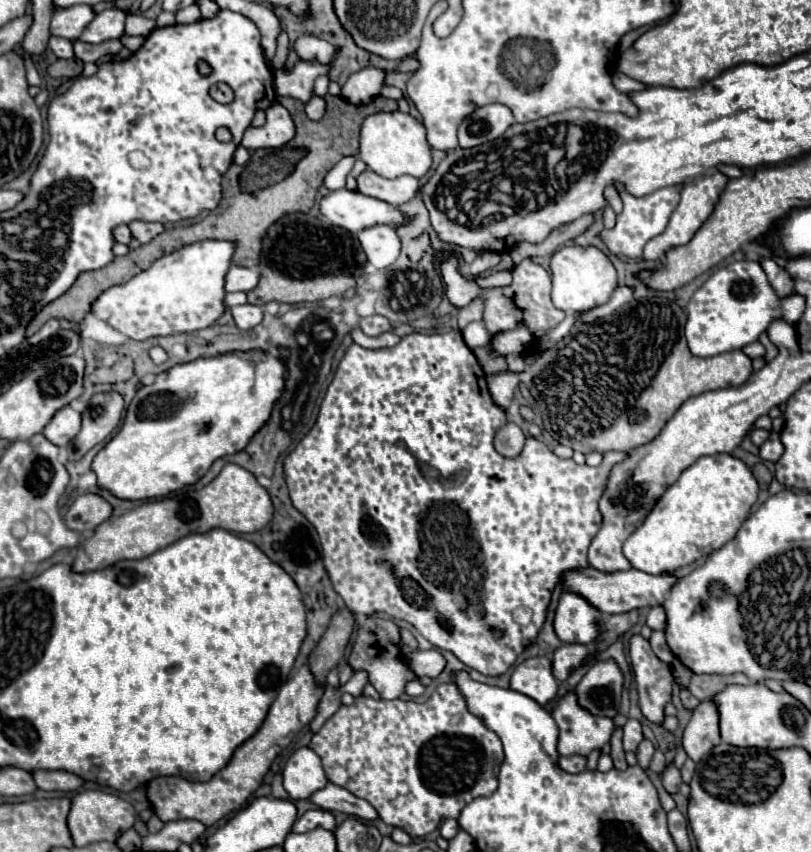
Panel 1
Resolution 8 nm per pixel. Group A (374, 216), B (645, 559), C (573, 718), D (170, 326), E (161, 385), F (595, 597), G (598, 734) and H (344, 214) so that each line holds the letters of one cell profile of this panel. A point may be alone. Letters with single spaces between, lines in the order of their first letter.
A H
B
C G
D
E
F

